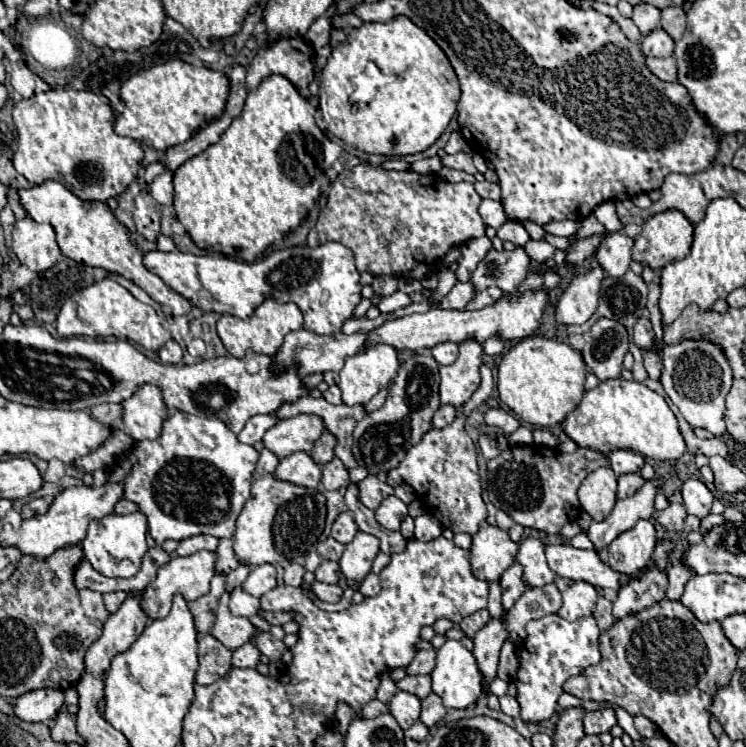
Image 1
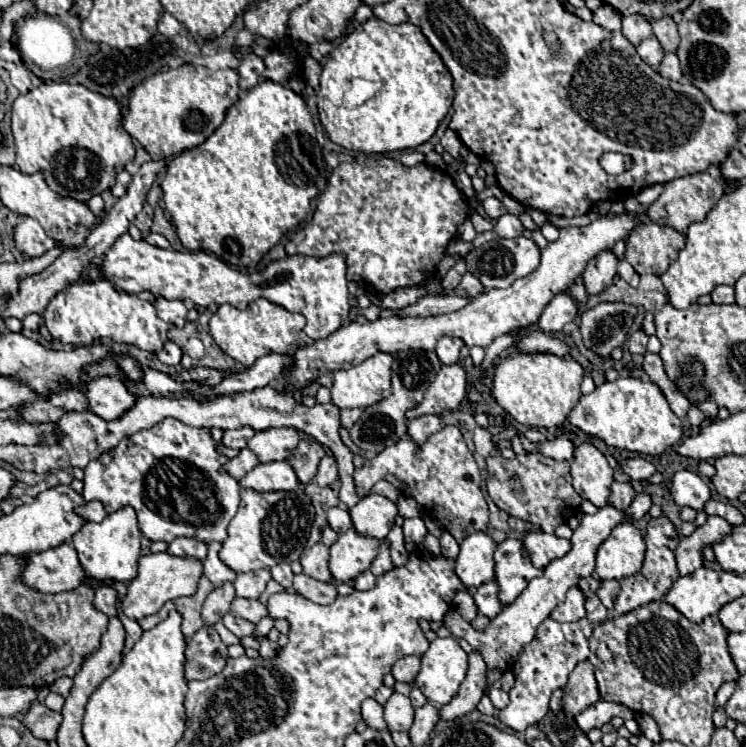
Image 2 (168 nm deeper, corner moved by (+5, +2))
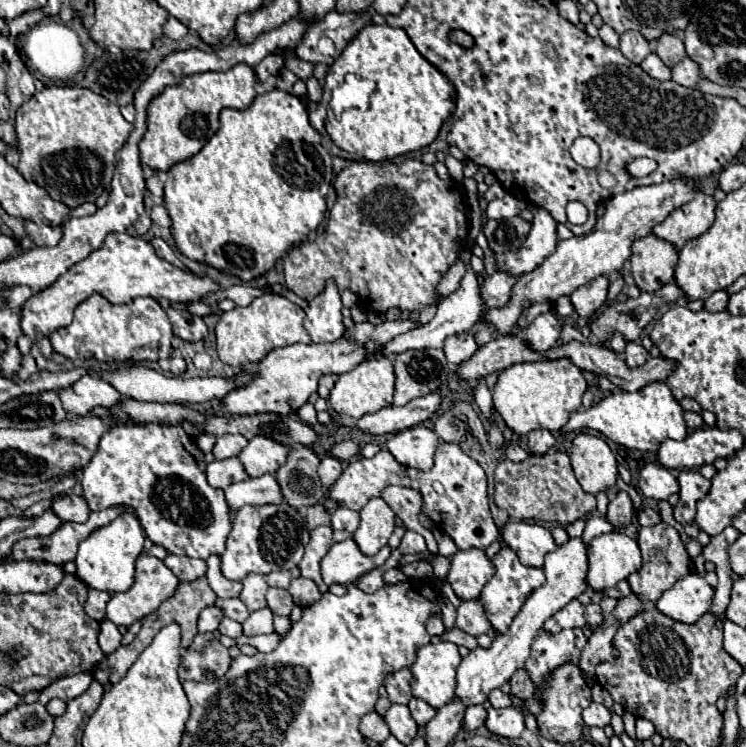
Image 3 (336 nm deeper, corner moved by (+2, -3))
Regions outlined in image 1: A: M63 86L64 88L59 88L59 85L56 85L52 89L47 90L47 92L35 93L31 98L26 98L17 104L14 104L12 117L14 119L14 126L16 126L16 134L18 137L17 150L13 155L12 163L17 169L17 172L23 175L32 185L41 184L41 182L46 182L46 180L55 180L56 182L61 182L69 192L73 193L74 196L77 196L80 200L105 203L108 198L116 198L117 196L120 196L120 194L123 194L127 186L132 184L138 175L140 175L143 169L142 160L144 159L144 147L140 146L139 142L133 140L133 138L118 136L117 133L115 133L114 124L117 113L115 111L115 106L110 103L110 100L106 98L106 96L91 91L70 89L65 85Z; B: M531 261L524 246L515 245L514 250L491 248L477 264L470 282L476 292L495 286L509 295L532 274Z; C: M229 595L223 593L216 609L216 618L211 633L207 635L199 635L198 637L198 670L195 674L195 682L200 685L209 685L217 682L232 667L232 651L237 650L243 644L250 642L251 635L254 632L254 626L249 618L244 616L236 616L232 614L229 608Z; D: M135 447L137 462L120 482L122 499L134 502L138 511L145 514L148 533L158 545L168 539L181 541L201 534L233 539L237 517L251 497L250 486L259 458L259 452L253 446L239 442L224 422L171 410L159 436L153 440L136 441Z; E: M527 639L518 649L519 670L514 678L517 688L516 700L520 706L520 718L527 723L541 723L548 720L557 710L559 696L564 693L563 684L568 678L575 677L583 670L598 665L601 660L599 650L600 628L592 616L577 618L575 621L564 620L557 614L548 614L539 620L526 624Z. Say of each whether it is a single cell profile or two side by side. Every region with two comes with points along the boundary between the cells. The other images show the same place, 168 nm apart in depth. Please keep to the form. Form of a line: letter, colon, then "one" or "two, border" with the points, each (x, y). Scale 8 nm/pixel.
A: one
B: one
C: two, border (209, 633), (221, 642), (232, 650)
D: one
E: one

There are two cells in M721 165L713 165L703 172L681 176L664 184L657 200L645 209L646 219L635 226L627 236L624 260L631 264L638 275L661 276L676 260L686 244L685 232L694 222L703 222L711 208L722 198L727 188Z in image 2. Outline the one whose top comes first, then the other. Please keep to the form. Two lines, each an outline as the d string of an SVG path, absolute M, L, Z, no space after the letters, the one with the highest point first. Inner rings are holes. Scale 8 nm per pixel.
M713 165L703 172L681 176L664 184L664 189L657 200L645 209L646 220L671 226L678 232L685 233L694 222L703 222L711 208L722 198L727 188L726 177L721 165Z
M642 219L641 224L635 226L627 236L626 251L624 260L631 264L638 275L656 274L661 276L676 260L680 250L686 244L685 233L674 230L671 226L664 226L656 222Z

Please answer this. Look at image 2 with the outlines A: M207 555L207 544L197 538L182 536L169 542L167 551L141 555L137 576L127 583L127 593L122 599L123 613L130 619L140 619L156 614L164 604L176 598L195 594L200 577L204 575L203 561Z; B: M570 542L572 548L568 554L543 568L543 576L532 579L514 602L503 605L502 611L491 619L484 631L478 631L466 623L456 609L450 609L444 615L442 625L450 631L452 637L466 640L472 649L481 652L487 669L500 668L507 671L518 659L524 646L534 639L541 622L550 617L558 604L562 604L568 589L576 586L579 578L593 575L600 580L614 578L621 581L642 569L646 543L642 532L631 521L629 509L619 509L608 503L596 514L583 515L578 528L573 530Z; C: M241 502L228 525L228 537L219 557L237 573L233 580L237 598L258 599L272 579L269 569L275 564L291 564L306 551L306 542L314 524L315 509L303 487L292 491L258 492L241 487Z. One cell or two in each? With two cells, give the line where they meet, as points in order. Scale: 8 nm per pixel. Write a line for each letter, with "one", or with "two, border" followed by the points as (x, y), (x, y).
A: two, border (166, 551), (179, 556), (192, 555), (202, 561)
B: two, border (630, 521), (626, 520), (620, 523), (599, 544), (595, 552), (593, 574)
C: two, border (268, 569), (253, 569), (237, 573)

